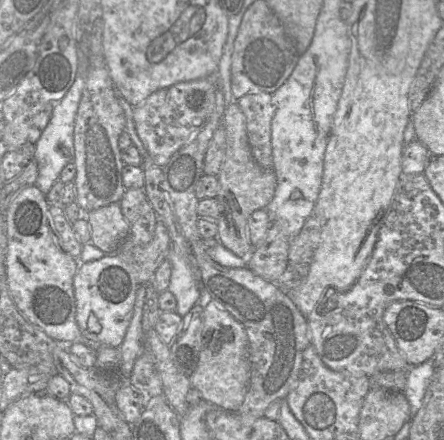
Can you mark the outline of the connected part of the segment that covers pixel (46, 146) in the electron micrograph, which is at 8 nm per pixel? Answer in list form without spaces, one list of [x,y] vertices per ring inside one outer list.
[[[78,58],[78,74],[70,89],[65,96],[56,104],[51,114],[51,118],[43,130],[41,136],[35,144],[34,160],[38,167],[38,176],[35,186],[46,195],[51,187],[59,180],[63,168],[74,162],[74,128],[79,103],[82,98],[85,86],[85,78],[79,74],[79,58]]]

